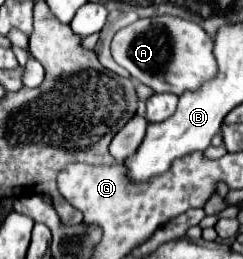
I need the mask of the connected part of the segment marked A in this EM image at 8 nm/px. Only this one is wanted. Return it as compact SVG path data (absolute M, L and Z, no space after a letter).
M151 16L121 28L111 42L113 60L125 66L133 78L153 88L155 92L183 94L185 90L197 90L203 82L217 74L217 62L213 60L213 40L207 32L189 20L177 16Z

